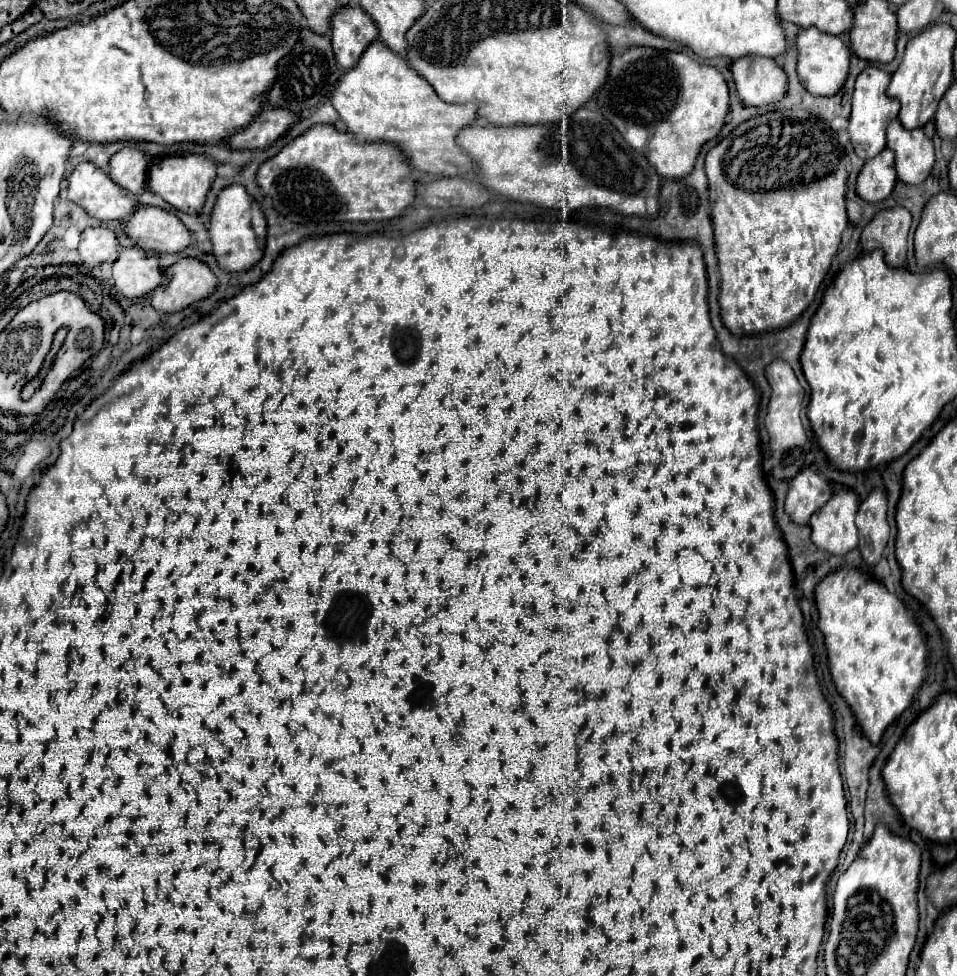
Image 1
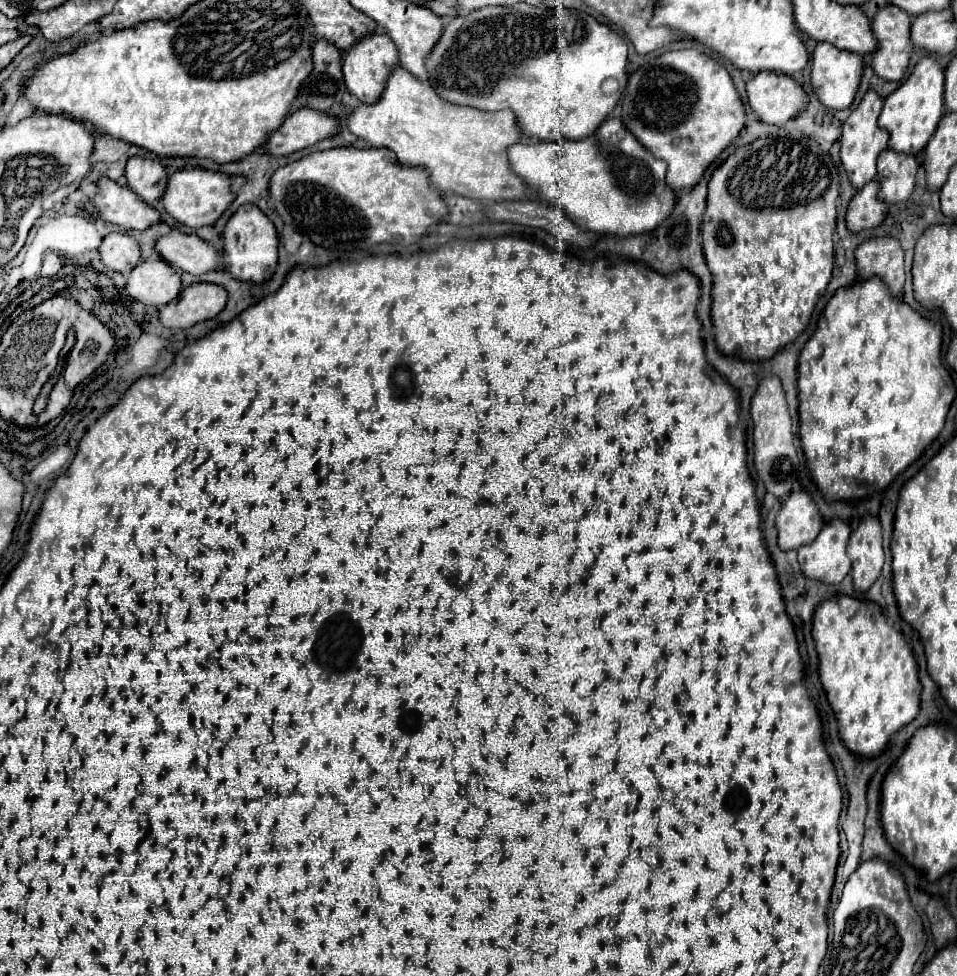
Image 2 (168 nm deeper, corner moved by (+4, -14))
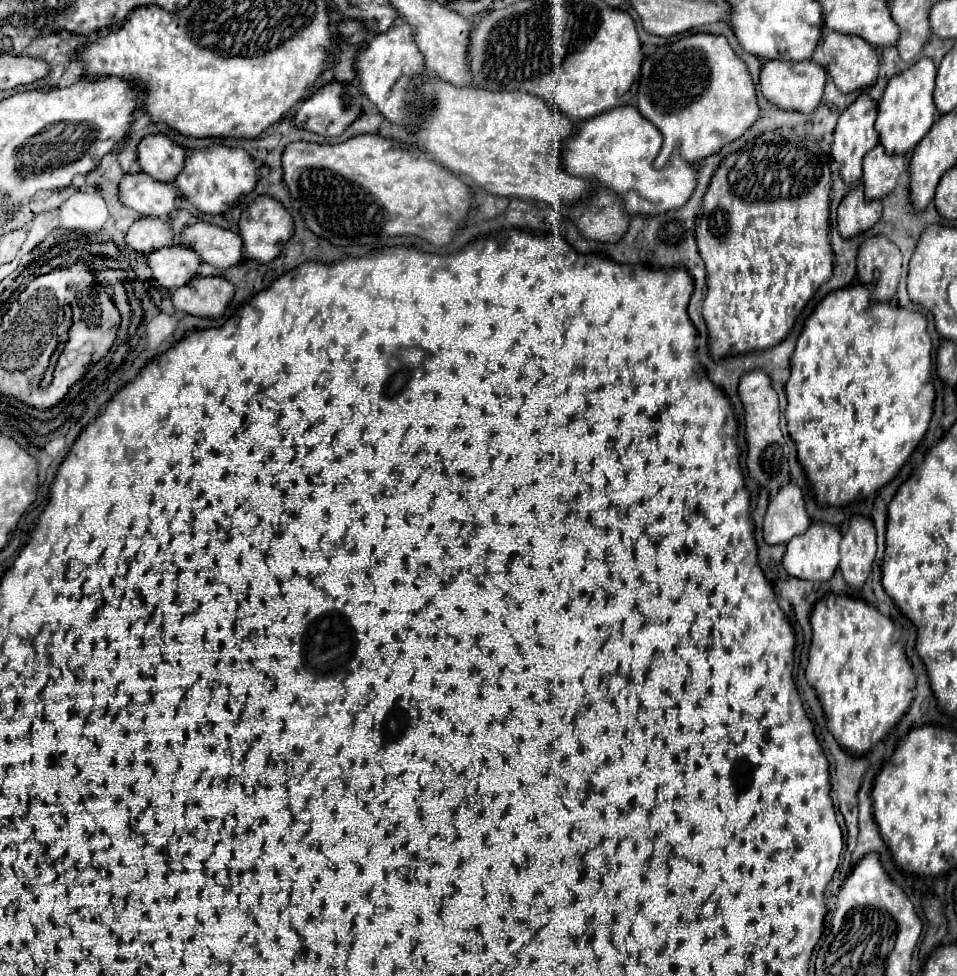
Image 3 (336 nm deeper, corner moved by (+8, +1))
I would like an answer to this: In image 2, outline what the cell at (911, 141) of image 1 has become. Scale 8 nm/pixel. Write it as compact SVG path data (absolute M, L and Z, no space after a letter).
M884 149L878 155L878 179L880 179L880 197L886 203L908 201L918 173L918 161L914 155L898 153L894 149Z

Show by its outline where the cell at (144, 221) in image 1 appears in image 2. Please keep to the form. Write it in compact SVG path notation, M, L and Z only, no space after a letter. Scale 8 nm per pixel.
M172 229L168 235L156 239L154 249L176 271L200 275L204 271L216 269L218 265L218 251L194 233L182 233L178 229Z

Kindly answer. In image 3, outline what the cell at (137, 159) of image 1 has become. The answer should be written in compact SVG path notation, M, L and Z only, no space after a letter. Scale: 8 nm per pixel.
M152 134L146 136L138 146L138 162L142 172L150 174L152 178L160 182L174 182L184 170L186 150L164 134Z

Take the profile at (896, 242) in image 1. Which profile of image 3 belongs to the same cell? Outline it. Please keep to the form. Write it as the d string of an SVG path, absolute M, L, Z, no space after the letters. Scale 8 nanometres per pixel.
M884 236L868 238L858 252L858 280L872 284L872 300L894 300L902 274L902 254Z

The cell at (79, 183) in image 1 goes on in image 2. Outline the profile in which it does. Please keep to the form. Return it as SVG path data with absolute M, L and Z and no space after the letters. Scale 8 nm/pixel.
M102 177L98 179L96 187L98 191L90 197L90 203L98 209L106 223L118 225L124 231L142 231L160 221L160 213L152 205L146 205L118 181Z

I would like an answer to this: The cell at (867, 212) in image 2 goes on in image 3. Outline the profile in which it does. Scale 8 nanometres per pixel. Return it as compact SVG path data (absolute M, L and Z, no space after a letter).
M856 186L838 206L838 232L846 240L870 230L882 216L882 202L866 202L862 192L862 186Z

